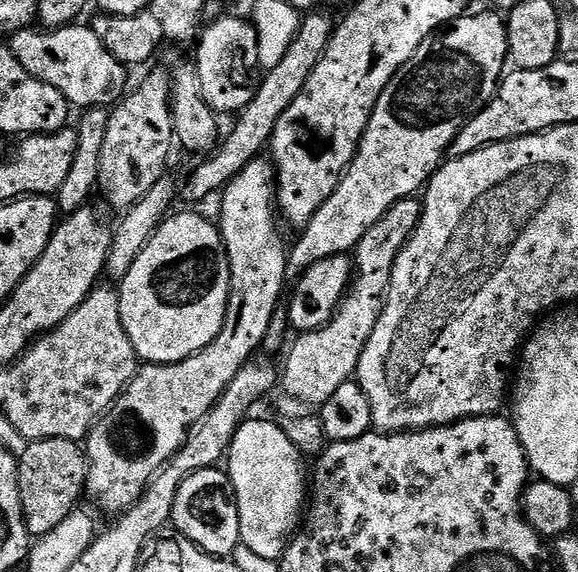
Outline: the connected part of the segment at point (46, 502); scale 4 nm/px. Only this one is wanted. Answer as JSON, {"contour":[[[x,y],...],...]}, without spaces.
{"contour":[[[37,439],[24,447],[18,456],[21,509],[27,534],[38,537],[53,533],[80,506],[79,498],[89,487],[89,464],[86,450],[74,439]]]}

